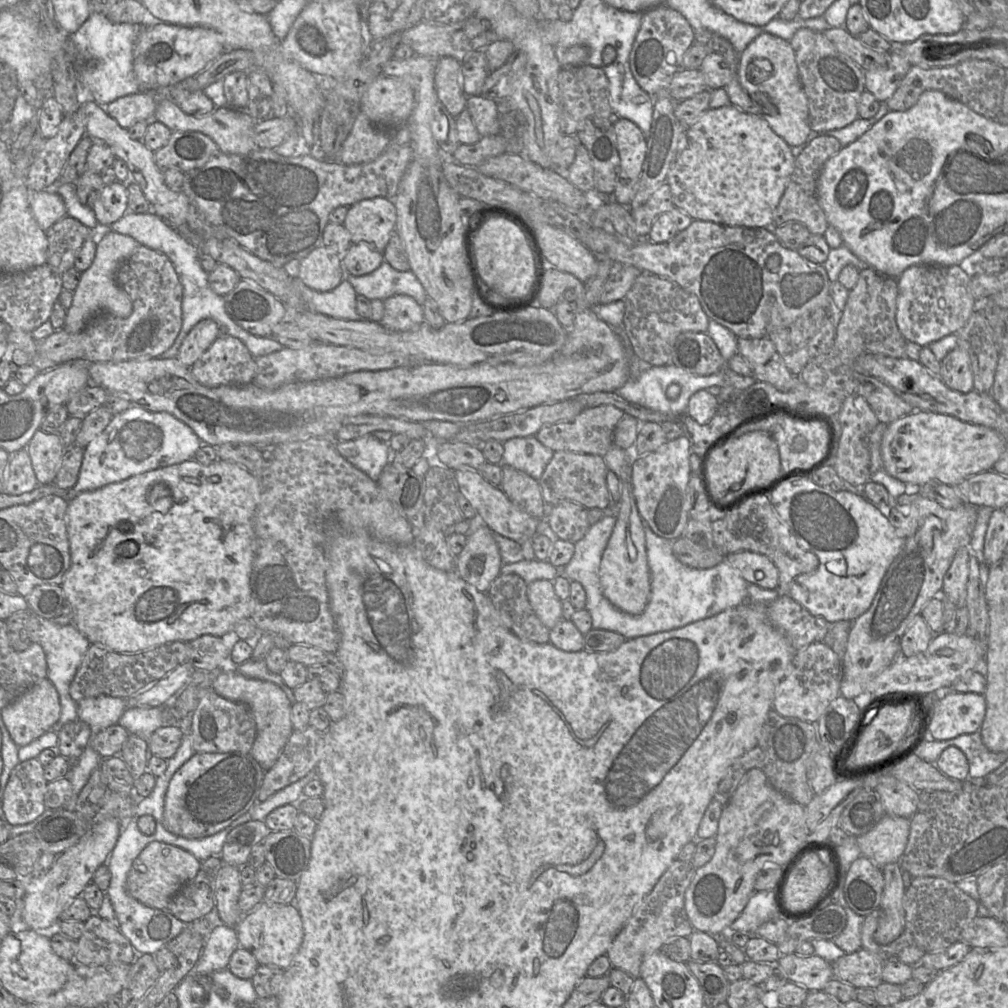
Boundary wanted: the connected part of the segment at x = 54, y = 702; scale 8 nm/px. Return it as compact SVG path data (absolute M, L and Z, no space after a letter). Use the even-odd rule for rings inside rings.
M48 677L37 681L14 701L1 709L2 721L18 747L28 745L51 730L61 715L59 694Z

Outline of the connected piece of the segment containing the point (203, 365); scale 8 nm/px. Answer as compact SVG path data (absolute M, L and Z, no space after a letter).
M227 335L217 338L191 366L193 377L203 386L246 385L256 373L255 358L245 344Z

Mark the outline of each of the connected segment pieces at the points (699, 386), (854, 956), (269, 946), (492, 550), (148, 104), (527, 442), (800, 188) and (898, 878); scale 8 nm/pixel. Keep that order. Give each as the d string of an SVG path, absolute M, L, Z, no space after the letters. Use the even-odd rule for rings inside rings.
M670 363L664 366L646 367L638 378L627 381L624 386L617 390L617 393L635 405L681 418L687 413L687 407L691 396L700 390L706 390L712 386L720 388L732 386L736 391L743 391L752 386L755 382L756 379L753 376L739 375L728 369L727 366L715 374L700 376L691 374ZM670 384L677 384L680 386L680 394L676 399L669 399L666 396L666 390Z
M861 948L843 955L831 965L834 979L849 983L855 988L875 989L883 982L883 964L880 957Z
M262 901L247 914L243 914L236 927L240 947L248 950L259 965L274 965L286 970L298 953L304 930L301 915L293 904L276 904Z
M479 519L472 522L471 530L466 534L466 544L456 557L456 571L470 585L480 592L487 592L490 584L501 573L503 562L494 532Z
M141 91L120 97L105 108L108 115L122 128L128 129L137 122L153 120L157 103L154 93Z
M536 436L511 438L503 445L502 464L539 480L555 452L545 447Z
M822 135L813 139L795 157L794 170L774 212L773 225L778 227L788 222L799 222L809 230L811 235L824 234L829 223L818 202L817 183L825 162L837 154L841 148L842 145L838 139Z
M889 863L881 869L884 877L884 889L874 939L879 944L887 945L896 940L904 929L903 897L905 888L899 863Z

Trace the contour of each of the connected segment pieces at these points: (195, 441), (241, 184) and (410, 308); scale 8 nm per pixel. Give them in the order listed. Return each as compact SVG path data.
M131 406L115 415L105 430L87 445L78 480L65 499L71 501L82 492L191 460L202 444L195 432L172 414Z
M390 145L375 160L368 163L354 165L344 165L329 159L315 158L310 155L308 151L300 151L290 157L281 156L277 154L275 150L266 148L254 149L247 154L226 154L219 151L203 166L185 172L182 191L186 194L192 205L196 208L197 212L207 223L222 230L229 238L233 239L241 247L256 257L264 261L268 261L276 267L283 267L287 262L293 259L297 259L299 261L302 260L314 249L322 246L323 232L329 222L328 217L337 207L350 207L361 200L376 197L393 199L397 193L399 182L412 159L413 150L410 145Z
M395 295L383 301L384 312L380 325L389 331L403 332L424 322L423 309L413 298Z

